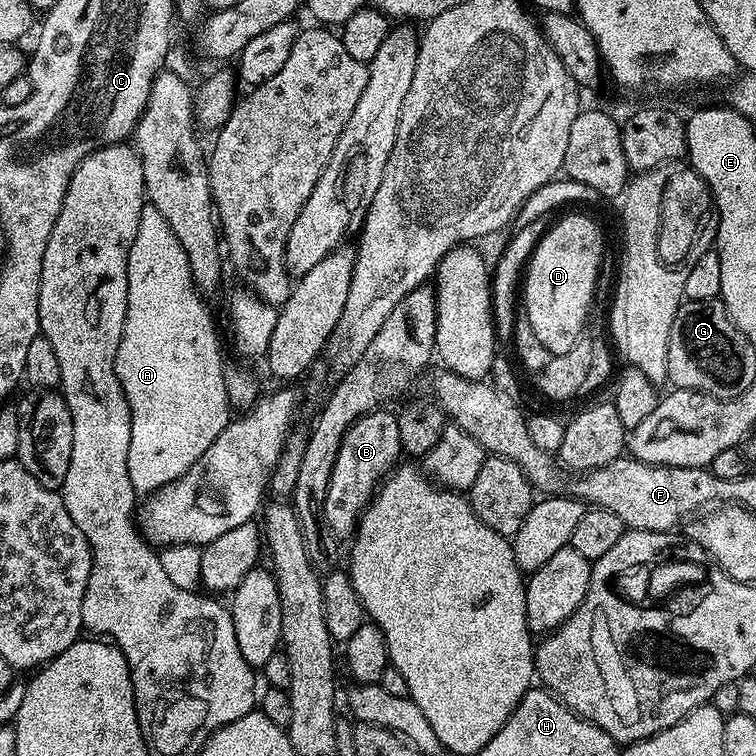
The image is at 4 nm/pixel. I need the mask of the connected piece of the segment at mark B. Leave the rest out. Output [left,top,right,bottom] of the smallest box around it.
[323,410,402,537]

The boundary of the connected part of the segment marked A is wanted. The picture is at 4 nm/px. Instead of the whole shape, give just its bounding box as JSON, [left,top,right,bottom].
[116,203,230,494]

